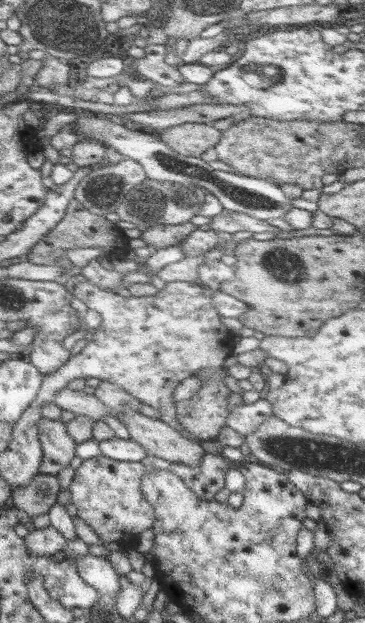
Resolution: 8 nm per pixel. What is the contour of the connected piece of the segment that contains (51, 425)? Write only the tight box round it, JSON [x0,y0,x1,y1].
[36,419,76,476]

